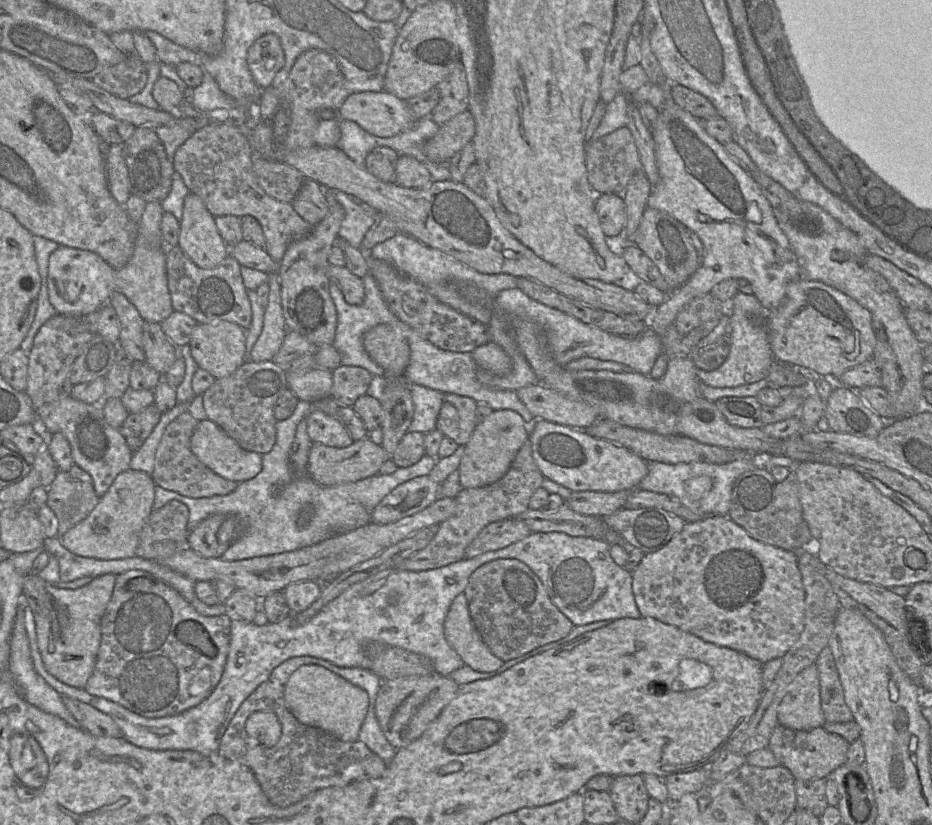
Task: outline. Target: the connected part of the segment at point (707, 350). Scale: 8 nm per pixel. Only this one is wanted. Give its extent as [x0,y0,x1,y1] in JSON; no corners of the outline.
[689,315,732,371]

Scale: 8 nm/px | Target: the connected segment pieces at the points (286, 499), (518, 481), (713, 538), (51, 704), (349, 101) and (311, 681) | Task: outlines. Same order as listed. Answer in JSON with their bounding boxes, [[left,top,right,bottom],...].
[[153,400,438,561],[396,439,544,571],[632,515,805,664],[8,603,80,728],[338,91,418,138],[284,665,369,742]]

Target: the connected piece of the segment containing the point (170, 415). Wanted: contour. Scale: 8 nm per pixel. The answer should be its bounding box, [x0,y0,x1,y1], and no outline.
[130,402,189,475]

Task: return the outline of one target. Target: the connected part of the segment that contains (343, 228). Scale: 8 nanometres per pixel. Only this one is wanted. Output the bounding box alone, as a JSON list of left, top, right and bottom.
[333,191,378,249]

